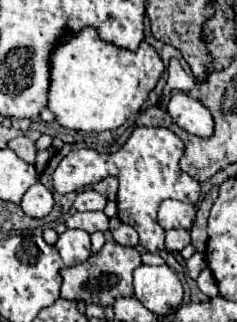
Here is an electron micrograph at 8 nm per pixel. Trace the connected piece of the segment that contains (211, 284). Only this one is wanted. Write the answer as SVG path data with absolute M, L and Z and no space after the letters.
M206 267L196 280L198 288L208 297L214 298L218 296L218 288L214 281L212 272Z

